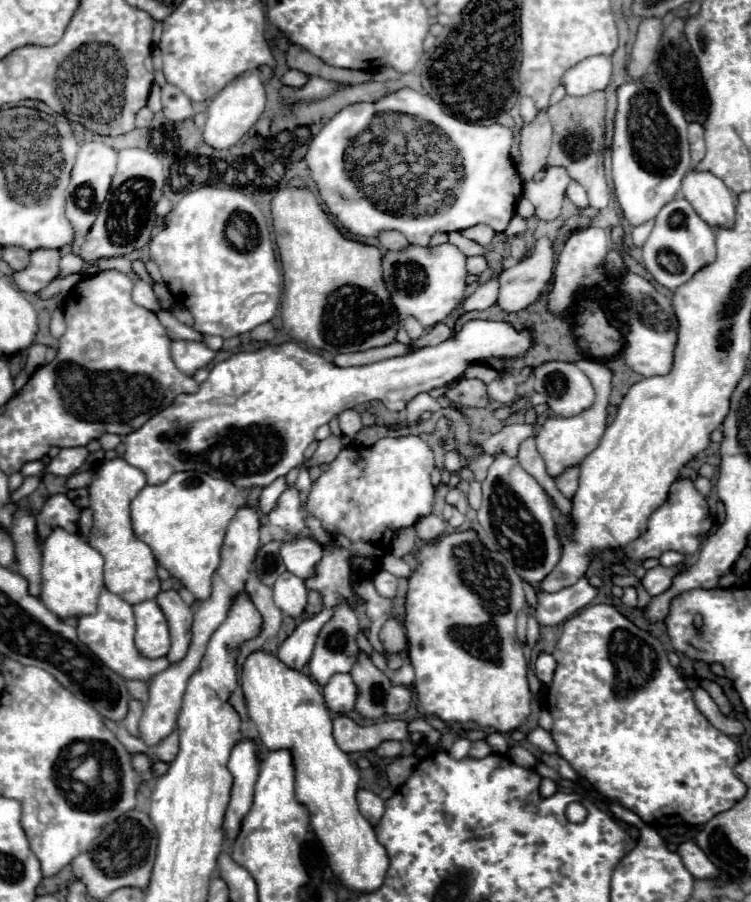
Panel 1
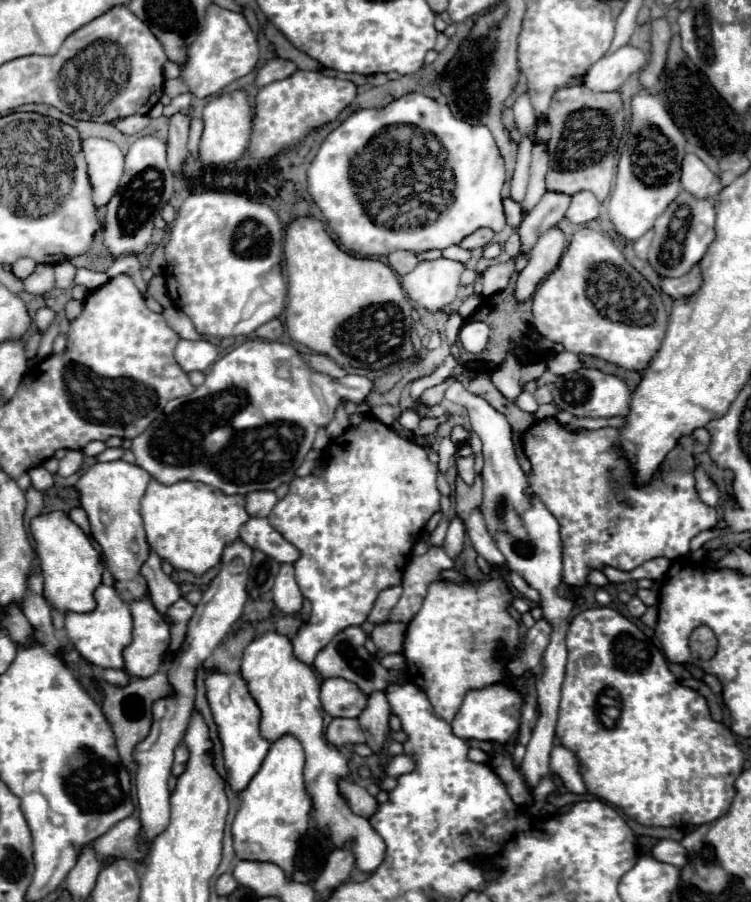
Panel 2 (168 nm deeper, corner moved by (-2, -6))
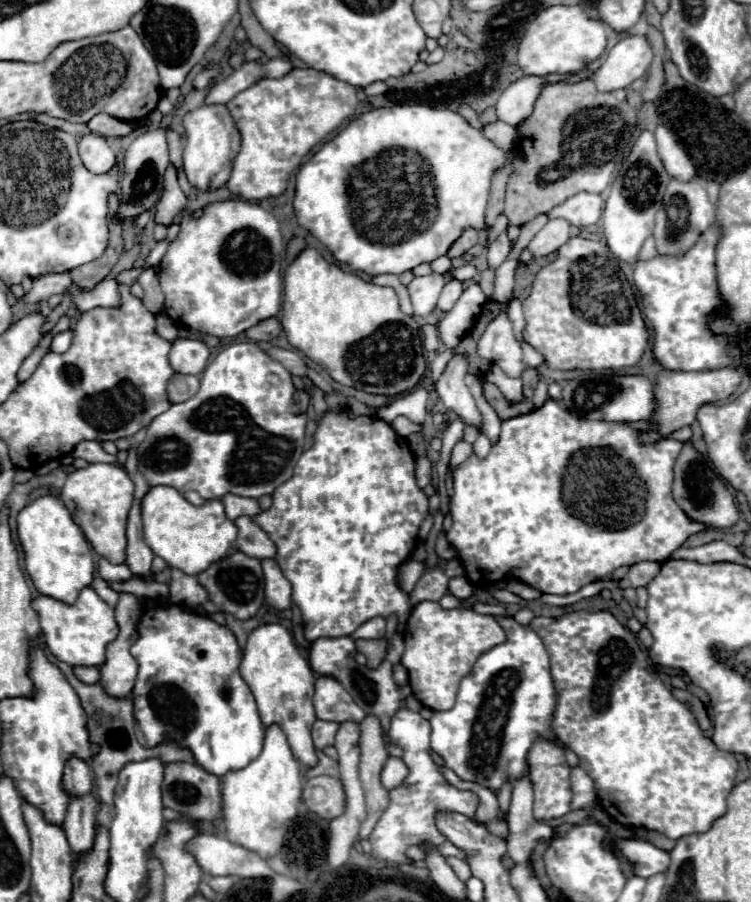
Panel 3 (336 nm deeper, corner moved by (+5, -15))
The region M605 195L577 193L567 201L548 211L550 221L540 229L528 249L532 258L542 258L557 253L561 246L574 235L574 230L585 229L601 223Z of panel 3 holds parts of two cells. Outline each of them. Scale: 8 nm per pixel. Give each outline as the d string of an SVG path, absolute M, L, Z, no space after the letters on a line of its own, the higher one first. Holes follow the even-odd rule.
M577 193L567 201L557 205L548 211L552 219L564 219L571 224L574 230L585 229L591 225L601 223L604 209L605 195L594 195L591 193Z
M552 219L540 229L533 240L529 242L528 249L532 258L542 258L557 253L561 246L574 235L571 224L564 219Z

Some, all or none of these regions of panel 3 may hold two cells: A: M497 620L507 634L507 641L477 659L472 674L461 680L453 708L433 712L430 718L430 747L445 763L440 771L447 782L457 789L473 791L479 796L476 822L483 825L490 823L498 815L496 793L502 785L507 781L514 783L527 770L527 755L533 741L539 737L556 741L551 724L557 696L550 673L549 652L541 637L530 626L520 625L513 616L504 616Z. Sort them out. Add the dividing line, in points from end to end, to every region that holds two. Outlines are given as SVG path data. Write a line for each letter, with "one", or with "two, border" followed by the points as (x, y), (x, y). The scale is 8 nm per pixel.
A: two, border (445, 766), (448, 766), (463, 779), (475, 780), (487, 786), (495, 793)

